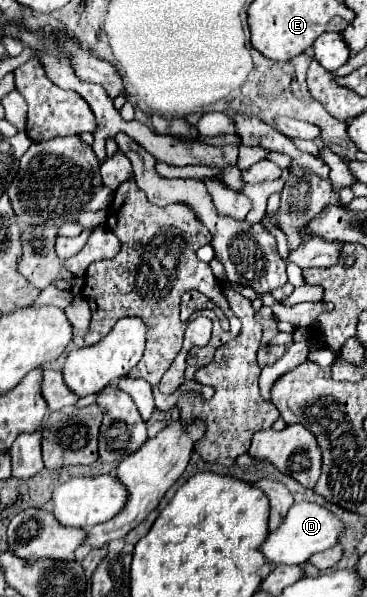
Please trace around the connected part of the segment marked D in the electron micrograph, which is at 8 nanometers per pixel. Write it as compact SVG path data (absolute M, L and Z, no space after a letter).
M295 502L293 508L289 508L285 520L279 524L277 530L269 532L265 542L261 544L261 552L269 562L285 564L285 562L305 562L311 554L323 552L331 548L331 544L337 544L343 532L343 524L337 520L337 516L329 510L325 510L319 504L311 502Z

